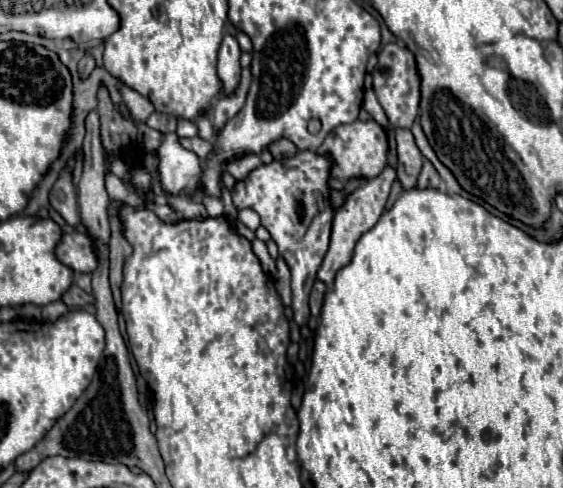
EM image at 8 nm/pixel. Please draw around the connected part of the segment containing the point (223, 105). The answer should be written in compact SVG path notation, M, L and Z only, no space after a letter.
M243 68L241 71L240 86L236 88L236 92L232 96L220 96L216 102L214 102L214 112L212 112L212 126L214 126L214 132L218 134L224 124L238 114L238 110L244 106L244 100L246 100L246 94L251 84L252 74L250 68Z

